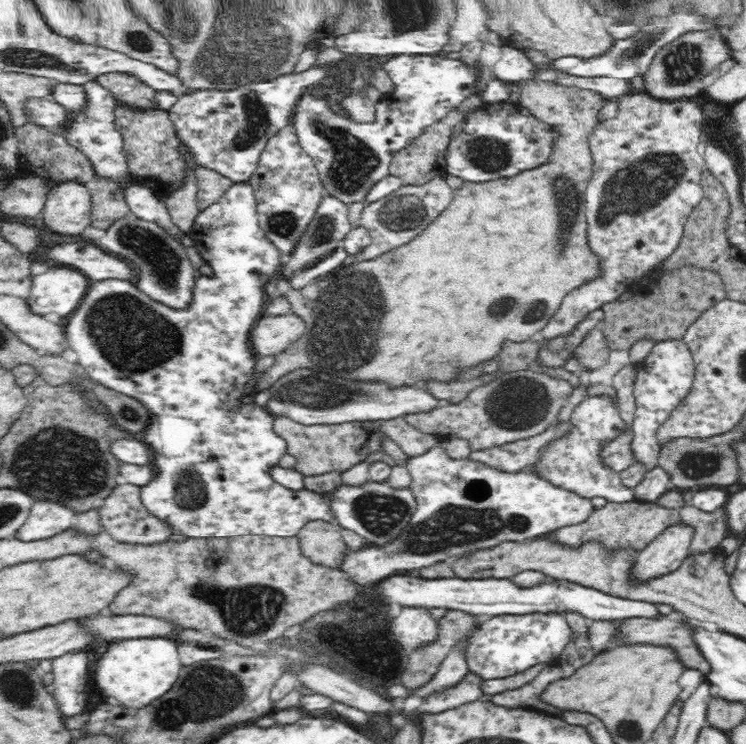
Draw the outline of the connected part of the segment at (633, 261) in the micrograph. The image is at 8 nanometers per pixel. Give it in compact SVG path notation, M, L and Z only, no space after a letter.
M642 92L617 97L613 103L617 105L617 116L598 122L589 136L589 147L591 148L594 160L594 168L593 176L590 178L588 186L585 189L587 240L592 252L599 257L602 270L598 272L594 280L588 280L580 288L575 288L574 291L569 292L568 296L564 298L560 309L555 312L555 315L541 329L542 337L545 338L556 338L556 336L564 336L564 334L572 332L576 328L576 324L582 322L588 316L588 313L595 310L603 310L606 304L614 304L614 301L618 301L624 292L630 290L629 284L636 284L636 281L639 282L640 279L652 273L658 265L668 260L668 257L674 254L674 251L678 248L680 242L682 242L684 228L688 224L688 215L692 212L692 209L696 208L702 198L701 174L706 171L706 163L704 152L700 152L700 142L705 137L706 124L703 108L698 103L698 100L692 100L690 97L680 101L660 101L650 97L646 92Z

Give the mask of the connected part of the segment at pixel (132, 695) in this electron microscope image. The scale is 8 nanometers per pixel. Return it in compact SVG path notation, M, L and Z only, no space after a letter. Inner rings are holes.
M136 637L110 644L94 668L95 684L101 696L116 698L124 708L144 710L174 686L182 668L177 642L167 637Z

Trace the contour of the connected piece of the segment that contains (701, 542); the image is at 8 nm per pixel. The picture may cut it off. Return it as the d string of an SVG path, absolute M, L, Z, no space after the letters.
M685 504L679 509L682 520L688 520L688 524L692 524L696 530L687 557L718 550L720 542L730 534L725 509L718 509L708 514L700 512L696 514L696 518L690 518L690 510L696 508L686 508Z

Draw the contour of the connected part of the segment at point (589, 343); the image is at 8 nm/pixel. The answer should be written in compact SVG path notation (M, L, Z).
M601 326L592 329L575 350L575 358L581 369L586 371L598 370L608 364L608 347L604 343Z

